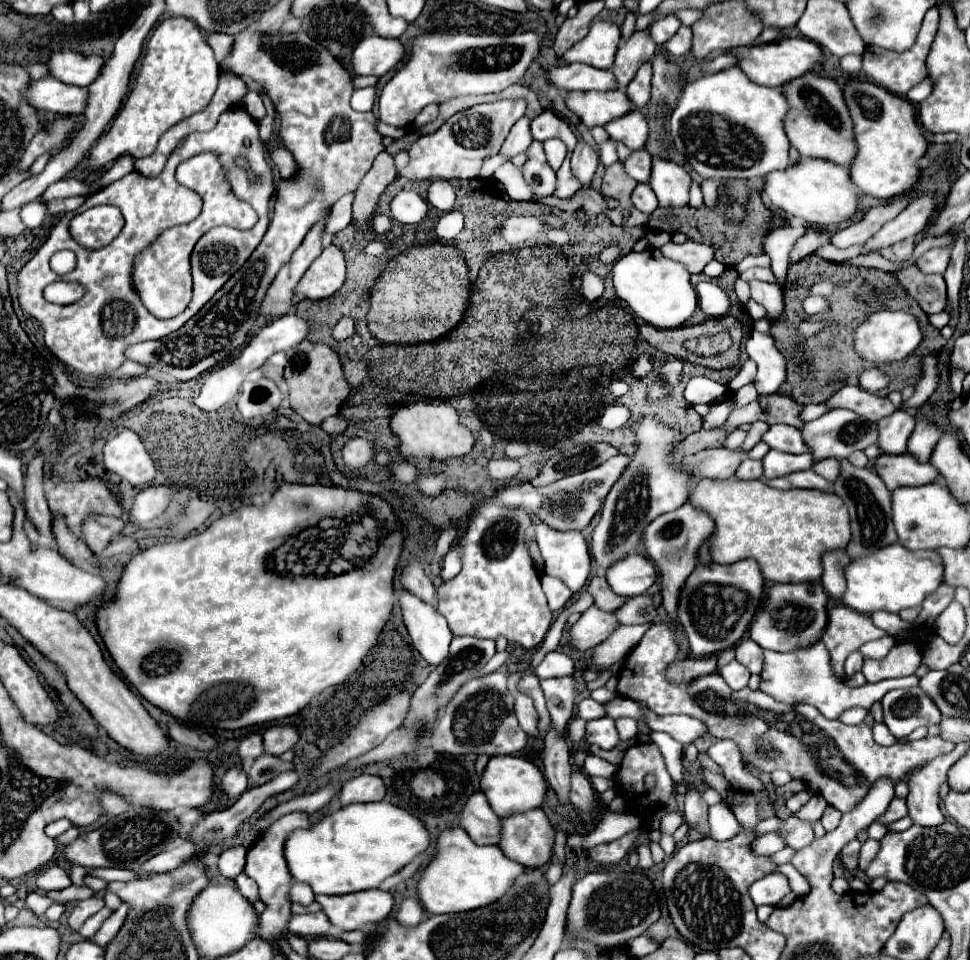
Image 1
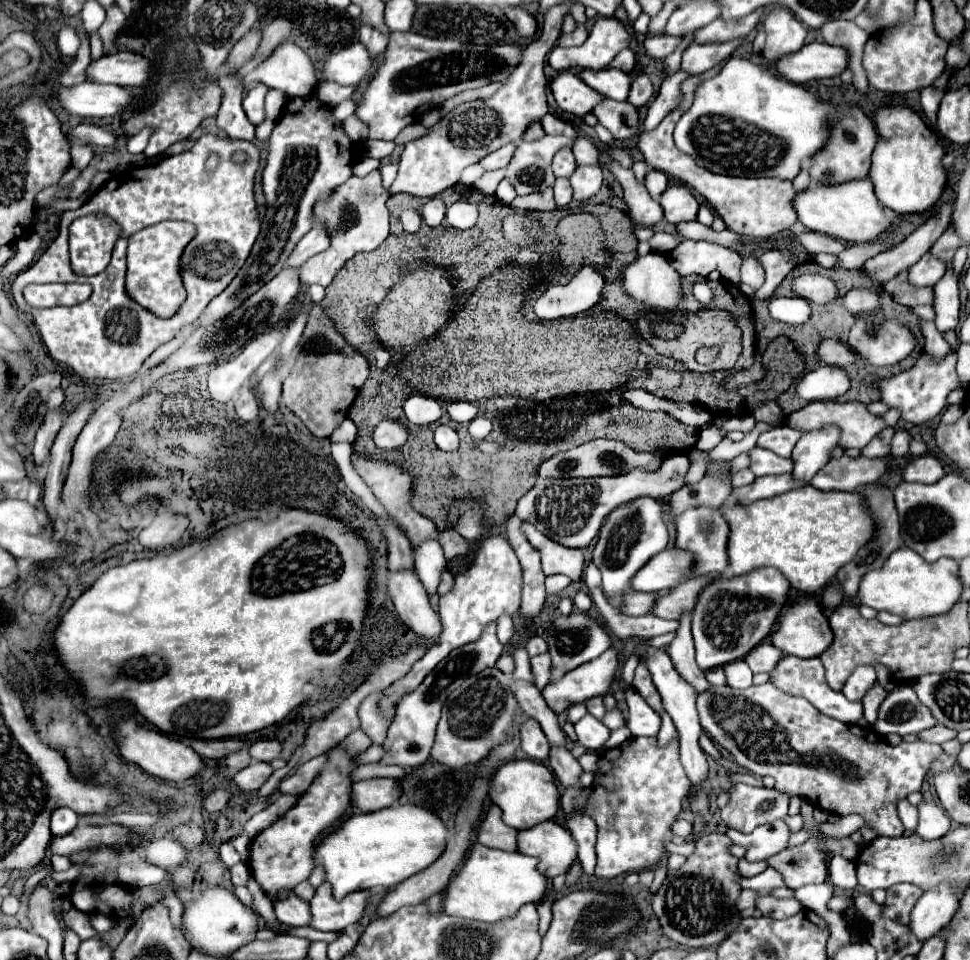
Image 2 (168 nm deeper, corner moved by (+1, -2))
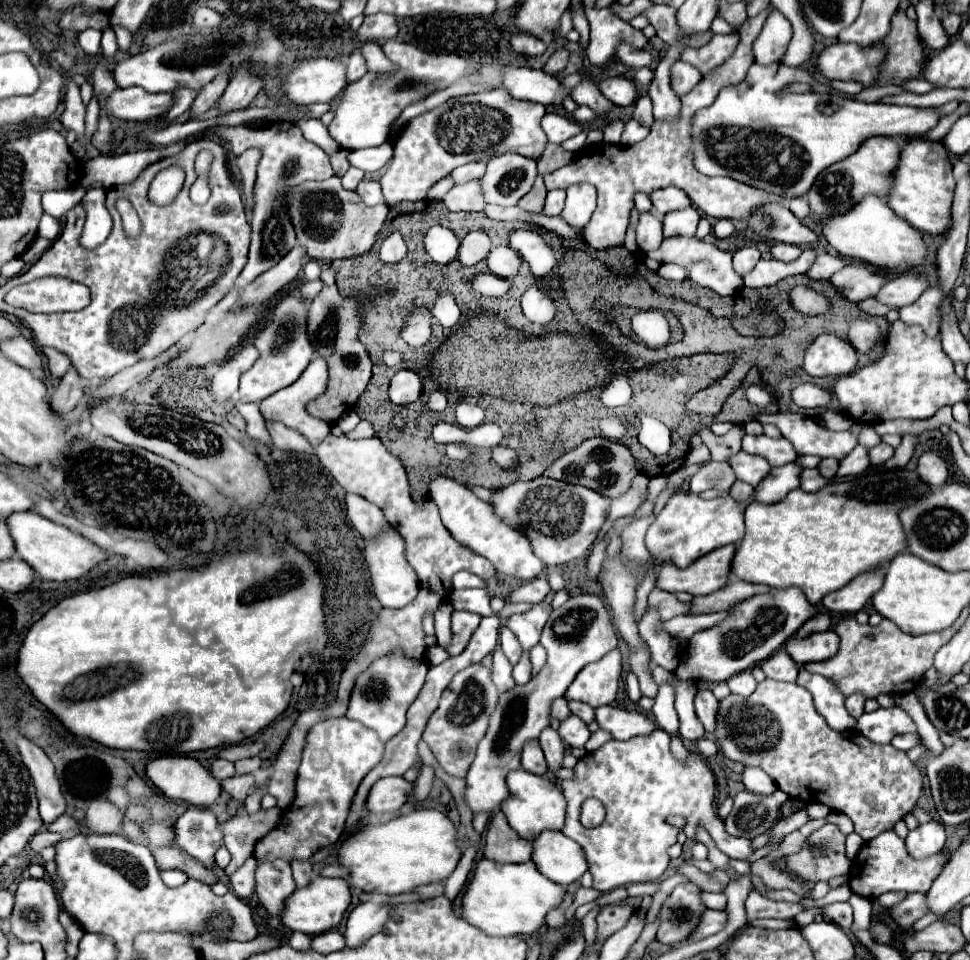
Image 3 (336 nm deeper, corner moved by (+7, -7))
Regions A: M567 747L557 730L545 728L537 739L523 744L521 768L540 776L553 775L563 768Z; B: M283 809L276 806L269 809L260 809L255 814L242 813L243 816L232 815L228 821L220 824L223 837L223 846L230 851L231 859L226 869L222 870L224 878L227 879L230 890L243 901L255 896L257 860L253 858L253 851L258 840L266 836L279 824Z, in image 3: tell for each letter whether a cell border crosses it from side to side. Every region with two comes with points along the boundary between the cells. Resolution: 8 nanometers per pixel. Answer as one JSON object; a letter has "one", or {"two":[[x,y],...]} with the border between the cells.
{"A":{"two":[[537,738],[543,756],[549,773]]},"B":{"two":[[252,855],[239,866],[227,879]]}}

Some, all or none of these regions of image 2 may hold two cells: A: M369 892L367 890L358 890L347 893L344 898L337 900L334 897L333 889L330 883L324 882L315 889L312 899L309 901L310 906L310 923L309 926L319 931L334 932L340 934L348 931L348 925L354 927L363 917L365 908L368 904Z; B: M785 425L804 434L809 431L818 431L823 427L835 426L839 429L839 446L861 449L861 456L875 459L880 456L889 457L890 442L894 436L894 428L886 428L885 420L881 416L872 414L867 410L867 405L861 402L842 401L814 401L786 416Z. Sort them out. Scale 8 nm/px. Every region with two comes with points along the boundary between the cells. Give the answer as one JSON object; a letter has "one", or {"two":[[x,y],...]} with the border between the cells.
{"A":"one","B":{"two":[[885,428],[882,428],[861,450]]}}

